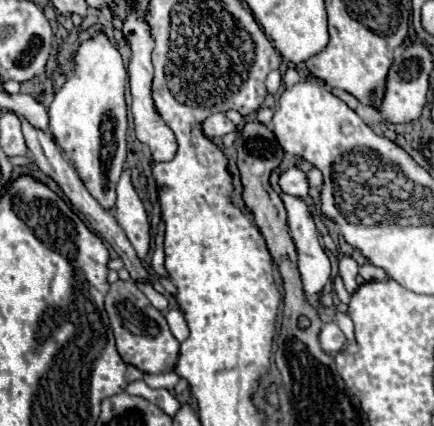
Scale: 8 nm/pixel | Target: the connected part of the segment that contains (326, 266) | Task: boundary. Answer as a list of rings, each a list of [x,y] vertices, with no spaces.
[[[272,172],[269,177],[270,184],[282,197],[284,205],[286,205],[286,211],[288,211],[288,227],[290,227],[290,235],[296,243],[296,251],[298,251],[298,271],[300,271],[300,279],[302,279],[302,289],[304,289],[304,297],[306,301],[316,309],[318,315],[326,313],[328,309],[320,303],[322,299],[322,291],[324,291],[324,285],[330,281],[330,259],[324,251],[324,247],[320,245],[320,235],[316,233],[316,227],[314,227],[314,221],[308,213],[308,205],[302,201],[302,199],[296,199],[296,197],[290,197],[290,195],[284,195],[278,185],[276,185],[276,179],[278,179],[278,173]]]

